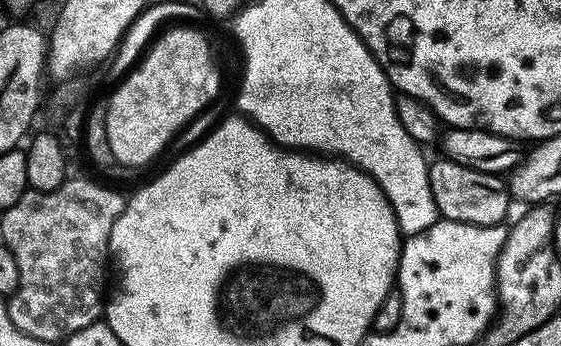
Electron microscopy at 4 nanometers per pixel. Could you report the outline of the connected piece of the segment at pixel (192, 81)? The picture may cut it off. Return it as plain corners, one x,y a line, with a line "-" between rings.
171,25
166,28
148,46
145,54
140,58
138,64
131,68
126,75
123,76
121,82
118,84
119,87
112,95
109,95
107,99
107,132
109,133
109,149
113,149
113,157
115,163
121,165
124,163
127,167
143,167
146,163
151,163
163,150
166,149
167,145
175,139
181,130
196,116
201,114
208,107
212,106
216,102
214,100
219,95
219,67
215,64
215,55
211,52
211,43
206,39
205,36
191,25

